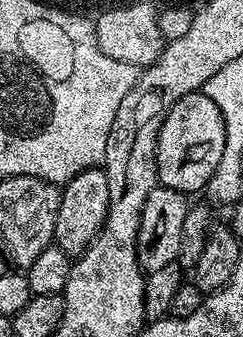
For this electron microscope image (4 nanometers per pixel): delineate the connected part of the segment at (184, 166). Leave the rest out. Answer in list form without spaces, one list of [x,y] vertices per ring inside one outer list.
[[[202,92],[188,94],[179,99],[167,112],[163,120],[163,128],[157,137],[157,180],[160,185],[175,188],[179,193],[193,196],[193,193],[204,191],[210,176],[215,172],[219,160],[223,157],[225,147],[225,125],[223,112],[219,112],[219,104]]]

